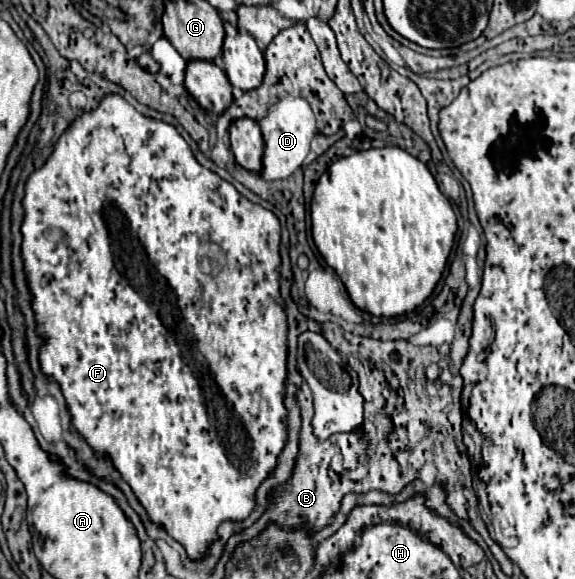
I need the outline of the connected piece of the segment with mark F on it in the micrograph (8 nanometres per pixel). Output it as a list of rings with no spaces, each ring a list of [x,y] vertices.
[[[103,96],[103,100],[99,102],[99,106],[91,112],[83,112],[83,116],[79,116],[79,120],[75,120],[75,124],[71,124],[71,128],[67,128],[67,132],[63,132],[59,136],[59,140],[53,146],[53,152],[49,154],[49,158],[45,160],[45,164],[39,170],[33,170],[31,176],[25,182],[25,196],[21,200],[23,204],[23,224],[21,224],[21,234],[23,234],[23,244],[21,244],[21,258],[23,258],[23,270],[27,276],[27,286],[33,294],[33,302],[31,306],[35,308],[35,322],[37,322],[37,334],[39,338],[43,338],[45,342],[39,348],[39,364],[41,364],[41,374],[51,378],[53,382],[59,384],[63,398],[67,402],[69,414],[71,414],[71,424],[73,428],[79,432],[79,436],[95,450],[97,458],[111,458],[115,470],[123,476],[123,480],[131,486],[131,490],[135,492],[137,500],[141,502],[141,506],[145,508],[149,520],[157,526],[163,526],[167,530],[167,534],[171,538],[175,538],[187,552],[187,556],[191,560],[203,560],[209,554],[209,546],[211,542],[219,540],[217,528],[219,524],[231,520],[231,522],[243,522],[249,518],[251,514],[251,504],[255,504],[255,492],[259,488],[261,482],[265,482],[273,470],[277,468],[277,458],[283,452],[289,432],[287,432],[287,408],[285,408],[285,392],[287,392],[287,310],[285,310],[285,300],[281,296],[281,254],[279,254],[279,244],[281,244],[281,222],[279,218],[271,212],[265,210],[259,204],[249,202],[245,196],[241,196],[237,192],[237,188],[233,184],[229,184],[227,180],[223,180],[219,174],[203,168],[189,144],[183,140],[183,136],[177,132],[175,126],[163,122],[163,120],[155,120],[149,116],[139,114],[127,100],[123,100],[123,96]]]

